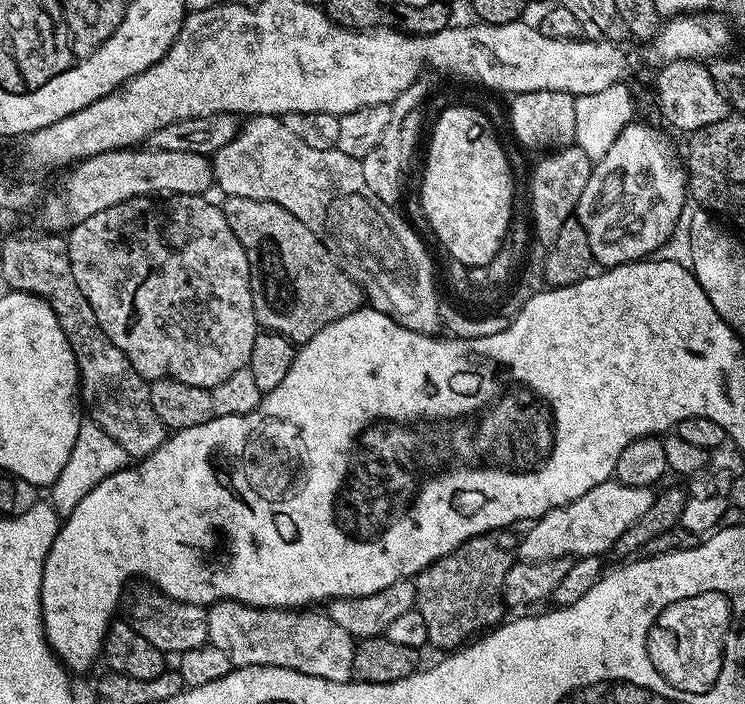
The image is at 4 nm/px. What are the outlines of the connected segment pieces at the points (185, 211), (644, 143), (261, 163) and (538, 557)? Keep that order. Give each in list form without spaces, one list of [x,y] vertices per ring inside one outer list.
[[[135,196],[133,200],[118,202],[118,206],[106,206],[106,210],[98,210],[98,214],[90,214],[82,222],[75,224],[67,233],[68,253],[70,254],[70,270],[74,270],[74,282],[78,282],[78,290],[86,294],[86,302],[90,302],[90,310],[94,310],[94,318],[98,318],[98,326],[126,354],[130,366],[138,370],[145,380],[177,380],[186,382],[186,386],[202,386],[212,389],[230,374],[248,366],[250,350],[254,350],[254,338],[258,334],[252,287],[250,286],[250,262],[246,258],[246,250],[242,250],[242,242],[230,230],[230,222],[226,222],[226,214],[219,203],[211,204],[198,196],[169,196],[153,198],[151,196]]]
[[[639,122],[627,124],[618,134],[618,138],[614,138],[614,146],[610,146],[610,150],[606,150],[606,154],[600,160],[595,161],[590,174],[590,182],[586,182],[586,190],[582,190],[582,198],[574,213],[575,219],[579,220],[582,226],[582,230],[586,230],[586,238],[590,242],[593,261],[604,268],[616,268],[619,264],[633,264],[635,260],[643,260],[659,253],[656,251],[667,242],[668,235],[676,228],[676,219],[679,218],[680,211],[684,208],[684,196],[686,200],[686,172],[682,167],[681,157],[680,160],[676,157],[671,142],[666,137],[659,136],[648,124],[639,124]]]
[[[254,116],[245,119],[243,123],[241,123],[240,130],[237,132],[236,137],[230,142],[226,142],[226,146],[219,148],[211,157],[211,161],[215,187],[217,189],[220,187],[222,190],[221,193],[223,193],[224,196],[258,198],[266,202],[274,202],[278,206],[290,210],[290,214],[294,214],[294,218],[298,218],[298,222],[302,222],[324,243],[326,250],[340,264],[340,268],[343,272],[345,272],[353,282],[360,285],[360,289],[364,291],[367,303],[371,305],[371,307],[376,308],[390,318],[394,318],[394,322],[406,326],[406,330],[426,332],[429,334],[436,334],[441,331],[440,310],[442,300],[436,297],[436,276],[432,273],[432,260],[428,257],[428,252],[424,249],[424,244],[420,241],[419,234],[396,213],[397,209],[393,207],[393,205],[382,202],[382,198],[378,198],[378,194],[374,194],[374,190],[370,190],[370,186],[366,186],[366,174],[362,174],[361,161],[355,160],[350,154],[342,154],[337,147],[331,148],[330,150],[314,150],[311,146],[306,146],[306,142],[301,142],[296,135],[290,134],[290,130],[286,130],[284,121],[279,116]]]
[[[615,478],[594,486],[594,490],[586,490],[582,498],[574,498],[566,506],[558,506],[545,516],[527,525],[528,533],[518,540],[518,556],[529,564],[540,564],[543,560],[563,560],[581,556],[603,557],[604,552],[611,553],[618,538],[646,510],[650,510],[654,499],[652,488],[626,486]]]

